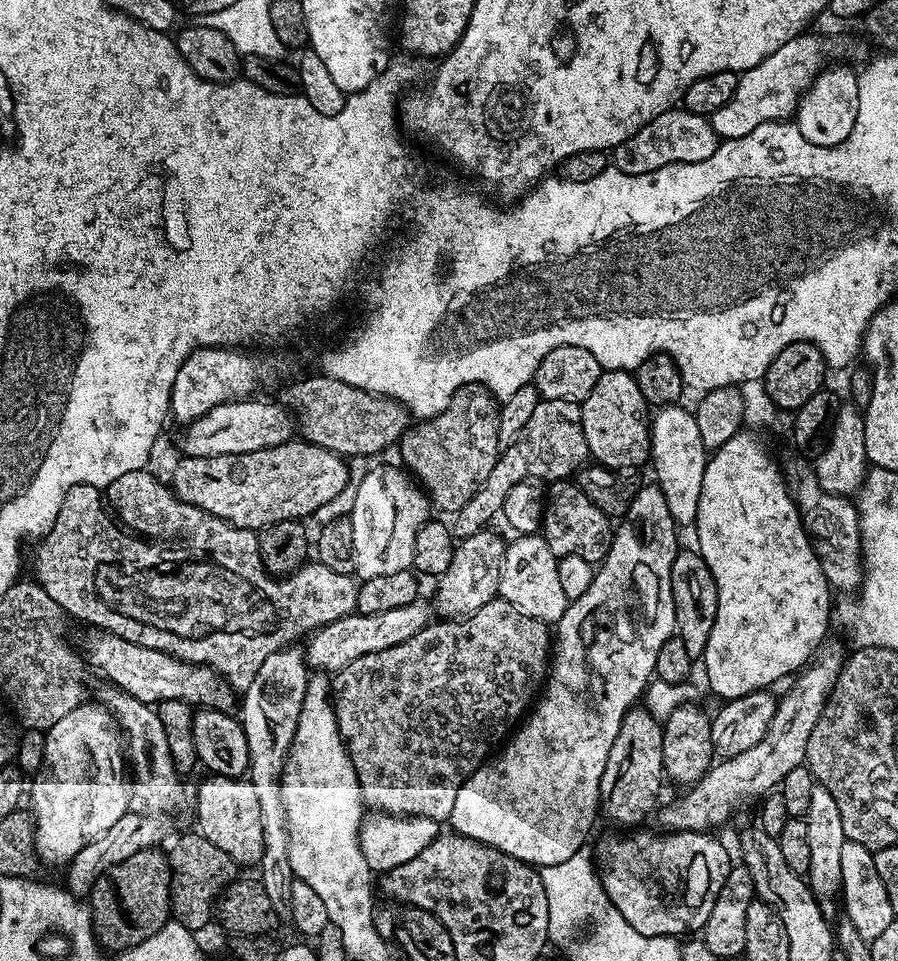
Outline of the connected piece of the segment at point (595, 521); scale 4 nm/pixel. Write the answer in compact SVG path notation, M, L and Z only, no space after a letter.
M571 479L553 480L546 488L542 535L550 546L550 550L559 558L561 556L577 556L586 558L594 566L604 559L608 548L612 545L614 531L613 521Z

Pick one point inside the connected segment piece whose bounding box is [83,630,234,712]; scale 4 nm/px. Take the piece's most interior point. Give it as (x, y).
(151, 676)

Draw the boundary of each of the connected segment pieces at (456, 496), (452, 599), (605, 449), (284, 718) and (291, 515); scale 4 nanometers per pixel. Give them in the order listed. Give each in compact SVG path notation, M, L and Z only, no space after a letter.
M467 384L450 398L450 406L429 420L413 423L401 438L398 451L403 467L423 487L433 505L455 514L478 494L490 470L501 454L498 442L500 404L495 396L480 384Z
M485 530L478 534L470 534L457 543L450 567L435 581L434 608L441 617L463 618L482 610L486 602L497 599L506 540L492 531Z
M601 371L594 390L586 394L580 404L582 434L586 434L589 457L604 468L625 470L647 465L652 455L650 405L642 398L638 382L632 372Z
M296 646L280 649L279 652L270 654L262 666L258 666L258 674L250 682L248 688L243 689L244 716L242 723L246 742L248 743L248 763L250 765L250 779L258 794L258 806L262 806L262 830L264 831L264 853L258 865L258 879L263 884L266 894L270 897L270 906L274 906L277 917L288 918L292 915L292 899L290 886L293 882L290 854L288 853L288 827L284 817L284 807L280 797L280 775L284 773L284 759L294 738L294 730L298 730L298 718L302 714L302 702L306 698L306 690L310 679L310 669L305 663L305 653Z
M293 438L282 446L254 450L250 454L185 455L183 459L177 462L172 480L170 479L170 487L178 499L227 520L235 528L259 530L268 528L274 522L303 521L304 516L315 517L317 510L326 506L330 498L342 494L342 490L350 482L348 468L344 465L347 464L345 457L322 446L314 446L303 438Z

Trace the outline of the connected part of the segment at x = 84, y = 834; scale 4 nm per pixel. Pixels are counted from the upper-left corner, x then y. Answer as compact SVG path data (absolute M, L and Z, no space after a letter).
M79 704L70 710L70 714L66 714L66 718L54 722L54 726L47 729L44 761L39 772L35 773L33 780L36 781L30 784L30 815L36 826L36 854L43 863L45 860L48 864L67 865L87 844L106 835L110 826L114 826L114 822L118 822L118 818L130 810L129 789L124 789L124 780L112 765L112 759L119 752L121 755L122 736L112 713L96 704Z

